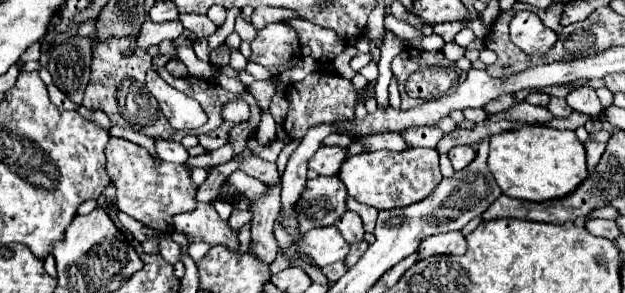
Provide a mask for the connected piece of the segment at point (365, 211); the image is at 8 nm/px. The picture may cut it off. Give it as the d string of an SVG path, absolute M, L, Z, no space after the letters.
M348 198L348 208L356 214L360 214L362 222L364 222L364 230L366 232L372 232L374 230L374 224L376 224L376 216L378 216L378 210L372 208L372 206L366 206L366 204L360 204L356 202L354 198Z

